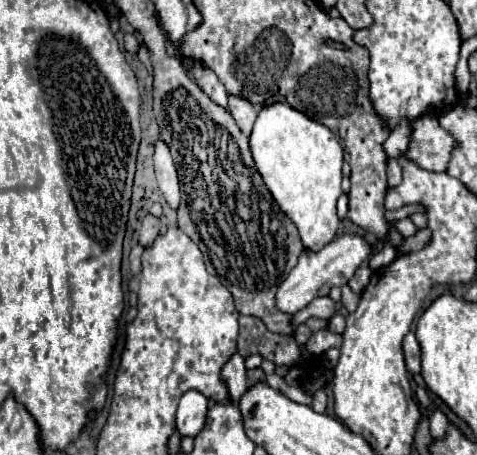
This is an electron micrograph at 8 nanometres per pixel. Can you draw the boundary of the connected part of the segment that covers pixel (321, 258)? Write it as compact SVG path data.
M345 233L341 237L335 237L331 243L327 243L321 251L309 251L305 249L299 257L299 263L291 269L287 279L277 287L275 293L275 307L283 313L295 315L297 311L305 309L315 297L329 295L331 287L345 285L357 271L357 267L371 255L373 247L365 241L363 235L357 233Z

